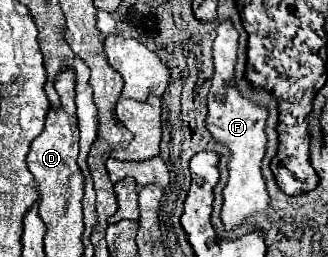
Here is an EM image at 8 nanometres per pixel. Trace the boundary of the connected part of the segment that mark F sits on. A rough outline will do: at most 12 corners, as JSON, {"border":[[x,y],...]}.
{"border":[[238,32],[212,46],[206,128],[230,150],[224,230],[266,214],[266,108],[234,88]]}

